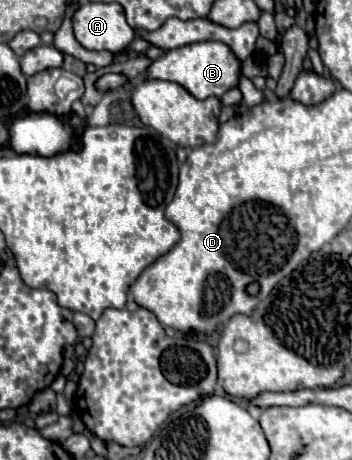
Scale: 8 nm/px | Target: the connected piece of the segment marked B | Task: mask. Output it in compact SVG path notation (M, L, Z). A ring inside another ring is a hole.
M196 42L196 44L168 50L166 56L152 62L146 76L182 84L192 96L196 96L198 100L204 100L210 96L220 98L224 92L238 88L240 72L242 72L242 62L236 60L236 56L232 56L232 48L220 42Z

